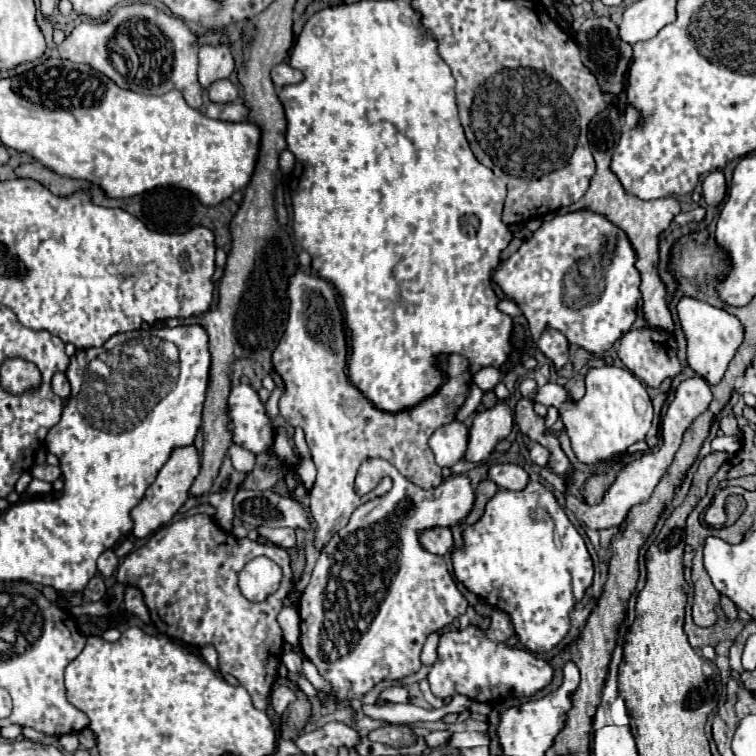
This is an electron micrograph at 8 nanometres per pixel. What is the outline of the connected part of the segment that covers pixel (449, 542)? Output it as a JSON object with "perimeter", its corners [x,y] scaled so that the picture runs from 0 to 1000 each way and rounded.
{"perimeter":[[[570,698],[557,706],[557,717],[567,730],[581,735],[589,735],[602,725],[602,714],[594,698]]]}

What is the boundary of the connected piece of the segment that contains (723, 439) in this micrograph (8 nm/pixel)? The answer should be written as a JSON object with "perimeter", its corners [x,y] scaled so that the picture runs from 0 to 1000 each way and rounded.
{"perimeter":[[[956,574],[956,577],[948,577],[948,579],[940,585],[940,593],[970,601],[970,598],[975,598],[975,595],[980,593],[980,582],[978,582],[978,577],[959,577],[959,574]]]}

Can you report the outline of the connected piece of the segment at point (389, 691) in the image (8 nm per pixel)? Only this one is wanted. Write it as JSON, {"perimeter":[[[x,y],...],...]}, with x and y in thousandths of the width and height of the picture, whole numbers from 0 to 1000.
{"perimeter":[[[528,907],[509,910],[504,915],[504,923],[512,926],[512,929],[522,929],[522,931],[541,931],[541,915],[538,915],[538,910],[528,910]]]}

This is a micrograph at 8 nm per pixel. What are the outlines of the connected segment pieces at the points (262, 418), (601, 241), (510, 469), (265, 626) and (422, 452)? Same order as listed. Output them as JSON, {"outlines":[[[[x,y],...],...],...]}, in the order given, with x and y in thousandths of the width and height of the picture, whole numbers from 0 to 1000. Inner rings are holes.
{"outlines":[[[[327,508],[311,511],[303,521],[303,540],[308,585],[335,601],[351,598],[358,590],[361,569],[340,519]]],[[[779,278],[753,280],[718,294],[702,317],[694,317],[679,339],[673,339],[668,347],[652,354],[649,368],[660,376],[668,392],[689,407],[692,418],[700,426],[702,452],[694,452],[694,463],[689,471],[689,481],[697,489],[708,487],[708,471],[702,468],[702,463],[724,434],[739,437],[753,447],[755,455],[774,460],[779,468],[798,468],[835,434],[843,418],[840,407],[848,394],[845,360],[840,354],[840,333],[827,307],[811,299],[803,288]]],[[[655,614],[647,619],[647,635],[668,648],[692,648],[700,630],[687,614]]],[[[255,680],[210,698],[192,722],[176,728],[157,746],[155,770],[189,783],[200,820],[213,839],[247,854],[282,854],[290,868],[290,889],[311,894],[332,918],[337,937],[353,937],[374,862],[374,839],[366,825],[366,812],[388,780],[388,757],[377,725],[313,712],[298,704],[279,683]],[[340,735],[353,735],[369,746],[374,770],[351,796],[335,799],[316,783],[313,762],[319,751]]],[[[393,360],[382,370],[380,389],[385,394],[382,423],[372,452],[361,463],[361,487],[377,508],[369,545],[380,561],[403,569],[403,582],[419,616],[419,635],[409,659],[411,680],[419,685],[414,722],[427,728],[438,709],[459,693],[470,672],[517,646],[517,640],[504,640],[483,656],[470,653],[467,635],[480,608],[512,606],[538,635],[565,648],[586,638],[583,616],[575,614],[575,603],[565,585],[578,566],[602,556],[623,511],[623,489],[615,471],[591,471],[591,503],[586,503],[575,521],[541,542],[525,548],[507,545],[496,540],[459,497],[462,458],[443,381],[422,365]]]]}

